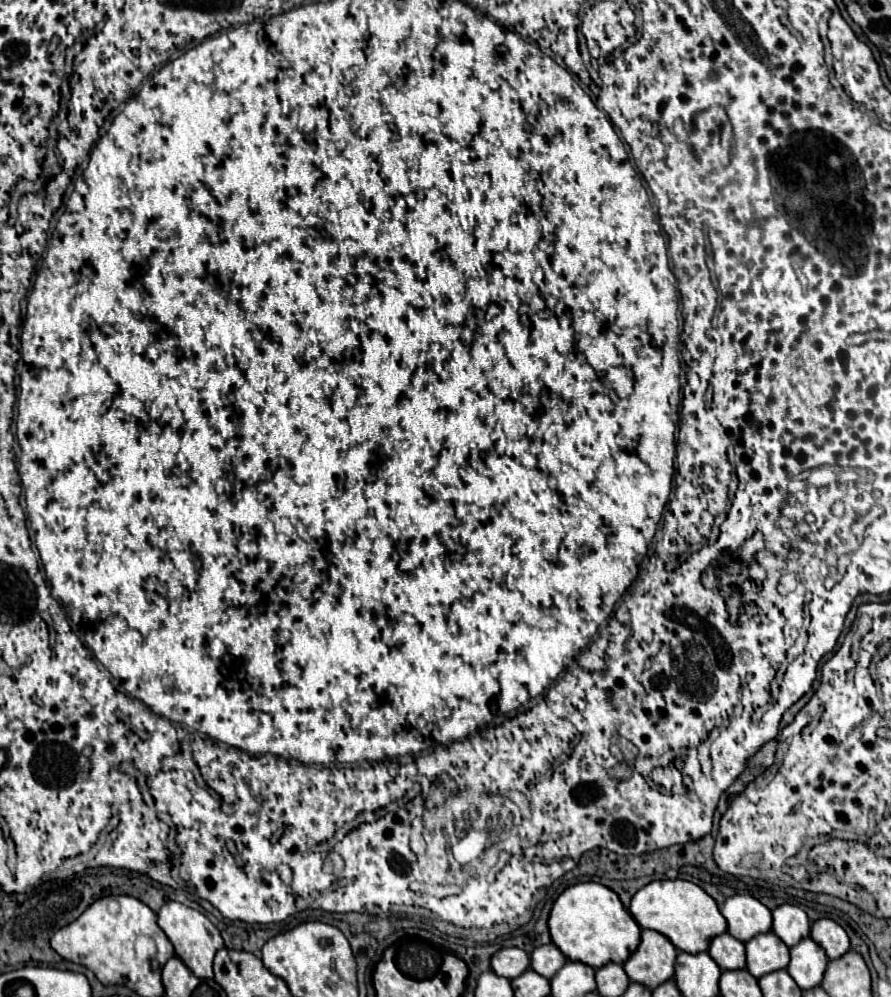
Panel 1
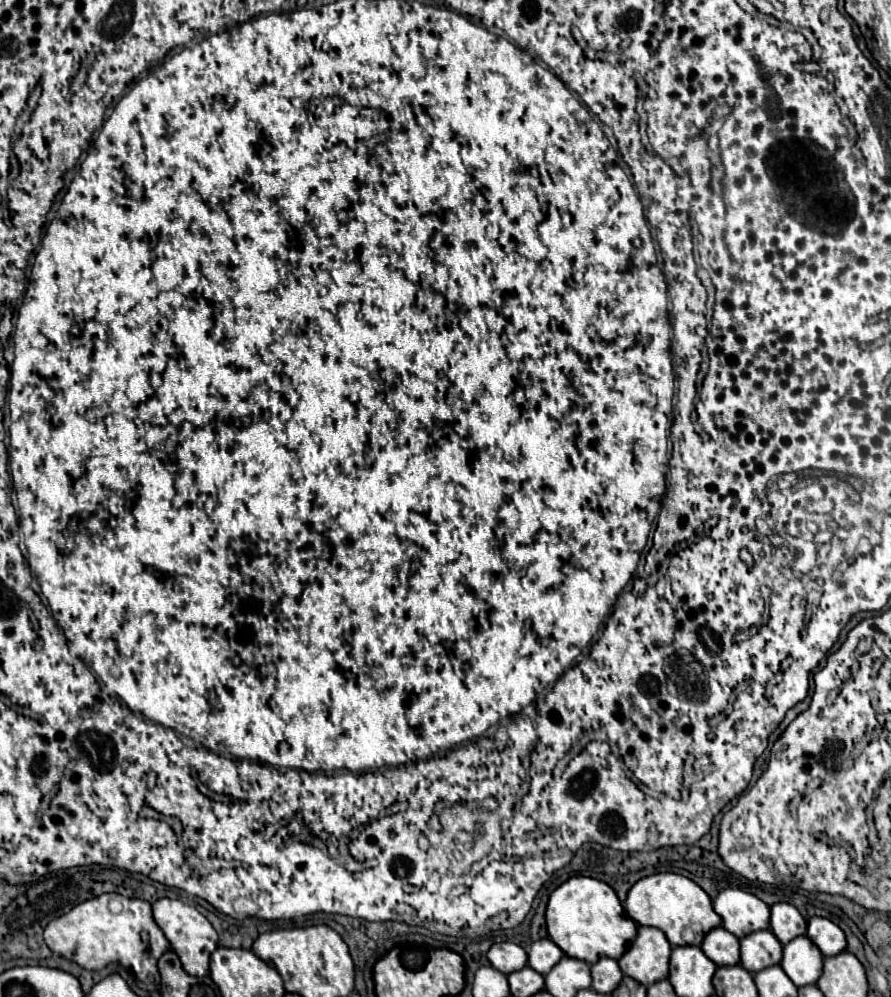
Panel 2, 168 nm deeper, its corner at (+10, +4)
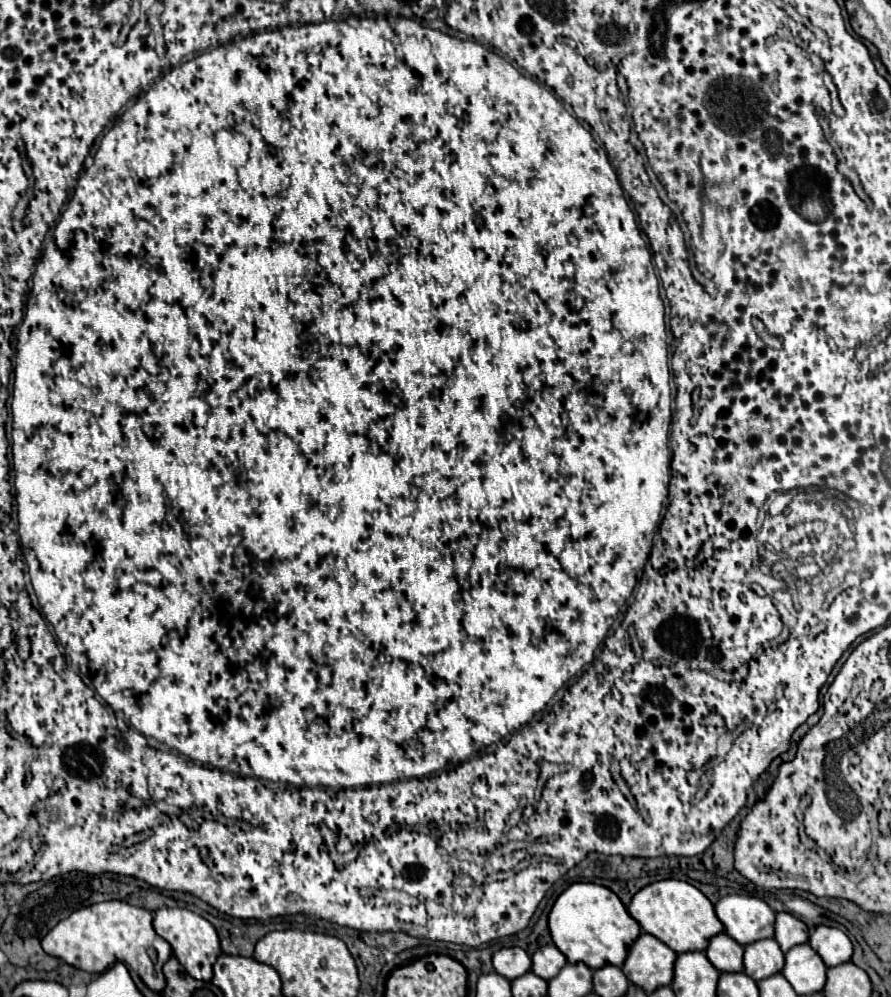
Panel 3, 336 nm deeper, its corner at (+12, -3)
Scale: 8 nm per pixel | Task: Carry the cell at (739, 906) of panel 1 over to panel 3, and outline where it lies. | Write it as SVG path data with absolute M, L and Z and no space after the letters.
M725 895L717 905L715 913L739 945L749 945L759 939L773 937L775 911L757 897L749 895Z

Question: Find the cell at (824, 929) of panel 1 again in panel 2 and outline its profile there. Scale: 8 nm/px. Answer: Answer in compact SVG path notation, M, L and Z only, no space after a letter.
M813 916L809 920L807 936L819 946L823 956L835 956L835 954L843 952L847 946L843 930L839 926L835 926L831 920L821 918L821 916Z

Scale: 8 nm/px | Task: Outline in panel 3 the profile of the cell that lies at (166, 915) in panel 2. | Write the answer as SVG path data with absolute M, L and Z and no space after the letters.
M157 909L153 915L153 927L155 931L169 941L173 947L173 955L181 961L181 965L187 969L187 973L195 979L201 981L211 981L213 977L213 963L221 955L221 945L219 945L219 935L215 927L203 919L201 915L189 911L189 909Z

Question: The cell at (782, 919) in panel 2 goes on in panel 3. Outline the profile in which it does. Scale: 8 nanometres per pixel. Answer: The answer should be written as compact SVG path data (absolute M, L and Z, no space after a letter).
M777 913L775 941L783 951L789 951L795 945L807 943L807 939L809 939L809 929L801 919L797 919L791 913Z

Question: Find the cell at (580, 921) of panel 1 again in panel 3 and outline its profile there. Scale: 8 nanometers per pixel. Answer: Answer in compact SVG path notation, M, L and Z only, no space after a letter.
M573 883L565 889L549 913L549 929L553 943L569 963L585 963L591 969L601 969L601 965L621 967L629 947L641 935L639 923L627 913L621 899L595 883Z

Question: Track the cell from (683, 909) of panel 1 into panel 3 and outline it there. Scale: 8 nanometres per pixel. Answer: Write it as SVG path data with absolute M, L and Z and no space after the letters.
M679 879L655 881L643 887L641 891L637 891L629 905L629 913L645 933L655 935L665 945L669 945L675 953L705 951L709 939L715 937L717 933L723 933L725 929L715 915L713 903L697 887Z

